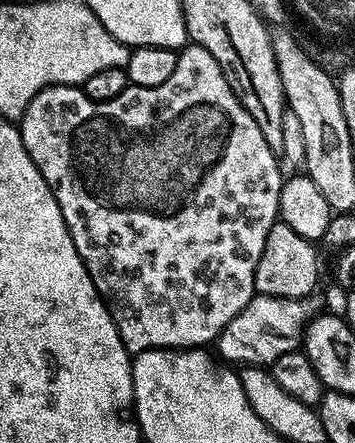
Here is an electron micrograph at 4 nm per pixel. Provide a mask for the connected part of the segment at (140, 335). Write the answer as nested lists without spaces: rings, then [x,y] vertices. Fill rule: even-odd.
[[[187,45],[178,55],[176,72],[166,84],[160,84],[160,88],[140,88],[135,86],[125,90],[116,100],[111,102],[91,102],[88,100],[85,89],[77,86],[49,86],[46,90],[31,102],[27,112],[20,121],[24,148],[28,148],[28,156],[32,156],[32,164],[42,170],[44,180],[48,188],[56,196],[60,204],[60,212],[66,221],[68,232],[76,244],[76,252],[86,261],[88,272],[96,284],[99,294],[112,307],[114,322],[118,325],[120,336],[124,340],[124,348],[131,356],[147,354],[150,350],[196,350],[209,347],[209,342],[214,342],[218,337],[225,335],[229,326],[246,308],[256,295],[256,268],[260,268],[260,256],[264,256],[264,244],[268,244],[268,232],[277,226],[280,221],[281,192],[284,183],[284,175],[278,167],[278,162],[283,162],[288,174],[297,173],[305,167],[306,141],[303,133],[303,125],[299,117],[289,108],[281,121],[283,125],[284,152],[276,155],[264,140],[264,132],[260,132],[260,124],[248,116],[244,104],[232,92],[220,64],[216,64],[216,56],[208,52],[203,46]],[[156,120],[168,120],[156,126],[156,152],[160,152],[160,160],[164,162],[164,174],[170,178],[168,188],[168,204],[166,206],[166,220],[138,220],[138,200],[136,200],[136,172],[134,164],[142,162],[138,160],[138,136],[146,134],[146,124],[154,124]]]

